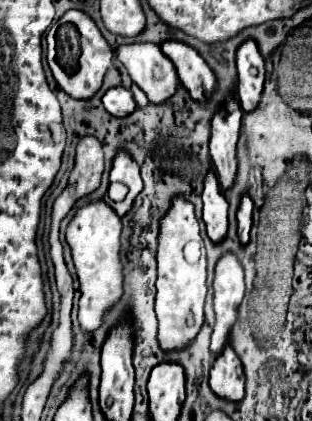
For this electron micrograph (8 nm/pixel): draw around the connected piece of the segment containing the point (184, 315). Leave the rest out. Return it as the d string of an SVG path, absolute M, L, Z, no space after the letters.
M175 197L171 209L161 219L157 265L159 265L157 299L155 299L155 313L159 321L157 341L163 353L171 353L189 347L189 343L197 337L197 333L205 323L203 315L203 301L207 295L205 247L199 235L199 223L195 219L193 205L185 197Z

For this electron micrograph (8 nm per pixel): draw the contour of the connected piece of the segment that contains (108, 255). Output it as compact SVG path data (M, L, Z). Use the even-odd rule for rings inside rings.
M95 201L79 209L67 227L67 243L73 253L79 277L79 323L83 331L95 331L103 325L107 311L123 295L123 265L121 265L121 219L105 201Z

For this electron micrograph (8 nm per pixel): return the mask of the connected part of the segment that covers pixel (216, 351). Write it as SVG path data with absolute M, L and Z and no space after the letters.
M225 253L219 259L219 263L215 267L213 289L215 289L213 307L215 307L217 321L215 321L209 349L211 349L213 357L217 357L217 355L221 355L221 351L225 349L225 345L229 341L231 327L237 321L237 309L245 295L243 267L233 253Z

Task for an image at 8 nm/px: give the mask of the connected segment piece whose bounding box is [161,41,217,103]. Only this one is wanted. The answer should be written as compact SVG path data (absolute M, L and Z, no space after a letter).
M165 41L161 49L173 61L179 81L193 101L203 103L215 93L217 89L215 73L209 69L209 65L193 47L179 41Z

